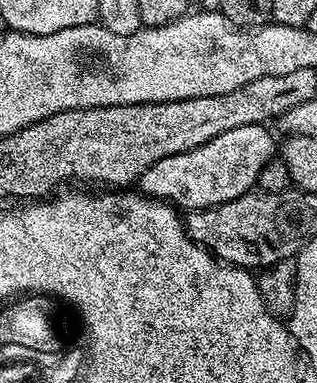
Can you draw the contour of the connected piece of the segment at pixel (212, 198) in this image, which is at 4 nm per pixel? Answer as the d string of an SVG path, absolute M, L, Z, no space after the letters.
M264 125L234 127L234 131L226 131L200 147L158 159L154 167L141 175L139 192L159 201L171 202L184 211L212 209L230 199L238 199L256 185L258 171L273 160L272 137L266 130Z

